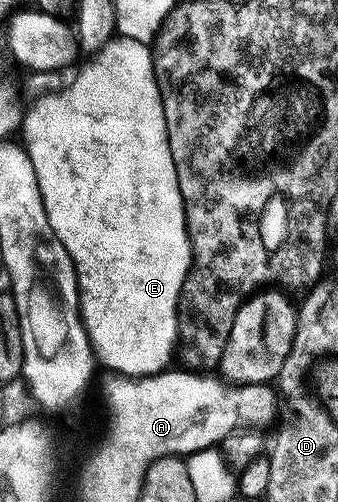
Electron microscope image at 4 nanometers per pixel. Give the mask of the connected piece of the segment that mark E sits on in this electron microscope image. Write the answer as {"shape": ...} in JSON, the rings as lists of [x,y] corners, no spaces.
{"shape":[[[114,37],[99,51],[95,52],[87,59],[88,63],[79,71],[79,76],[64,89],[60,95],[47,95],[44,99],[39,99],[35,104],[30,104],[29,110],[24,114],[23,124],[21,128],[22,146],[27,152],[27,156],[33,161],[33,173],[37,173],[37,185],[41,189],[41,201],[45,205],[45,217],[49,217],[49,225],[53,229],[53,233],[57,233],[57,237],[61,241],[61,245],[65,245],[65,249],[69,253],[69,257],[75,262],[75,273],[79,280],[79,314],[83,321],[83,328],[87,330],[87,337],[91,340],[91,350],[94,358],[98,360],[104,368],[119,372],[122,375],[132,377],[152,377],[159,372],[168,370],[171,359],[171,354],[176,354],[177,340],[179,337],[179,294],[183,291],[183,282],[187,276],[187,270],[191,268],[191,242],[187,236],[187,222],[185,221],[185,213],[183,212],[183,198],[179,192],[179,182],[177,181],[177,169],[173,165],[173,153],[169,153],[169,141],[167,140],[167,130],[165,129],[165,113],[161,105],[161,97],[157,89],[157,81],[155,80],[155,61],[153,58],[153,51],[150,46],[141,41],[131,40],[128,37]]]}

